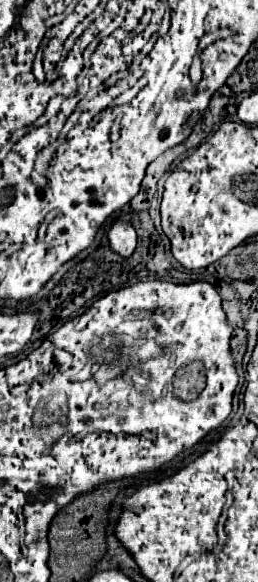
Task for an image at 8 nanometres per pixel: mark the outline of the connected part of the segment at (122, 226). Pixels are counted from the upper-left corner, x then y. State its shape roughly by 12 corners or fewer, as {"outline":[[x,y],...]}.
{"outline":[[115,221],[107,233],[109,249],[131,257],[137,235],[131,223]]}

